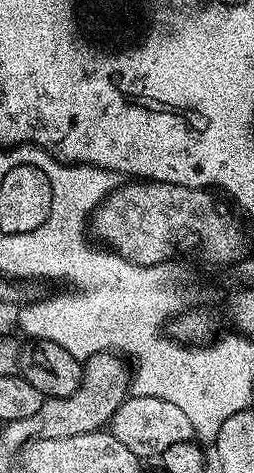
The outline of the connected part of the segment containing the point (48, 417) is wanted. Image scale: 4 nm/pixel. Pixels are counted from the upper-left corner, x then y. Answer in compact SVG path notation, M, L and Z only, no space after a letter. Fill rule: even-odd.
M108 352L91 356L83 364L81 386L73 390L65 398L44 399L41 406L41 420L59 422L61 418L73 418L75 430L83 430L83 434L106 429L111 422L111 415L123 405L129 395L129 368L124 357Z

